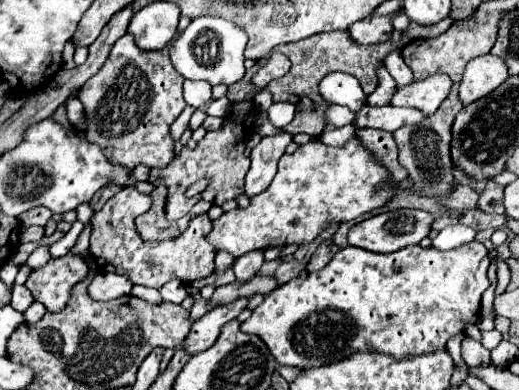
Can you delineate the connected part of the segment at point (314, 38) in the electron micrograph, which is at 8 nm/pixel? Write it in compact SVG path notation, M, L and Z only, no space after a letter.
M448 17L435 25L419 25L419 23L409 23L409 29L403 33L398 43L385 41L379 45L369 45L369 47L357 47L357 43L351 43L347 37L347 31L333 31L325 35L311 35L307 39L295 41L295 43L285 43L275 47L273 51L285 53L291 59L291 67L283 77L271 81L265 89L271 91L273 101L288 101L296 106L293 123L289 123L283 131L297 135L297 133L307 133L311 137L317 137L325 129L325 111L329 109L329 103L321 97L318 90L321 77L331 71L343 71L359 79L361 87L365 93L373 93L375 87L379 85L377 77L377 67L383 63L383 59L391 53L405 46L415 39L428 39L444 33L453 24L453 20Z

